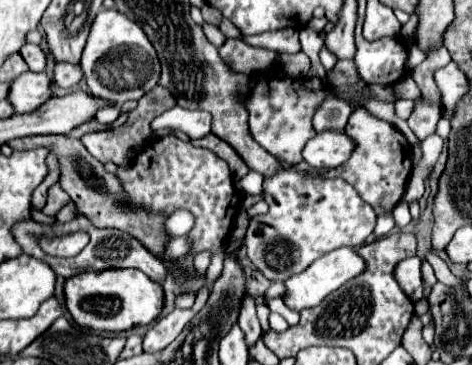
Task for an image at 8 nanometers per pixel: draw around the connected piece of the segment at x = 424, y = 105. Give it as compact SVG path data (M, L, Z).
M419 96L415 98L415 108L413 108L413 114L407 118L407 124L419 140L425 140L429 134L435 132L435 126L441 114L443 114L443 108L437 102L425 102L423 96Z

